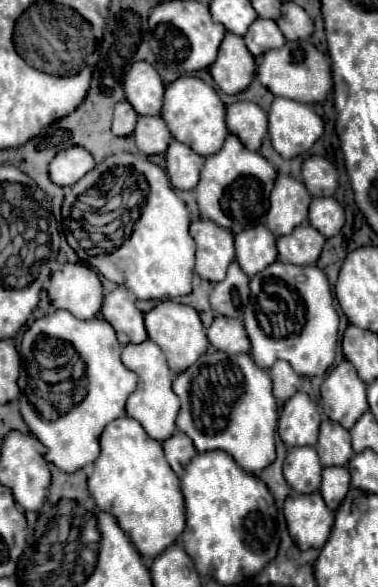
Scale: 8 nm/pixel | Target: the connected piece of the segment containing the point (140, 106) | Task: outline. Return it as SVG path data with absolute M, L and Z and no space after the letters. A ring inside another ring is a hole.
M136 62L124 80L126 100L132 102L132 108L138 114L160 114L162 98L164 98L164 84L148 62Z

